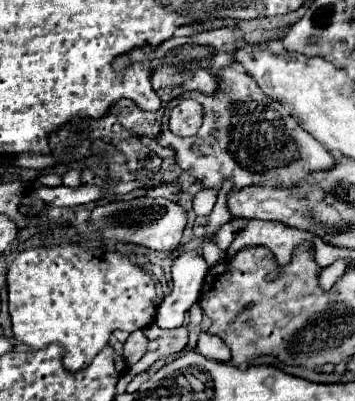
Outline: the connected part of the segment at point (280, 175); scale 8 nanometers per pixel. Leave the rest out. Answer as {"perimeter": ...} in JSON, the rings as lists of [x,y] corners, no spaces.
{"perimeter":[[[224,67],[216,73],[216,79],[218,91],[210,97],[200,91],[190,91],[192,99],[204,103],[202,129],[194,137],[178,137],[168,129],[168,115],[164,115],[162,133],[156,139],[162,147],[172,149],[176,163],[186,173],[200,179],[204,187],[220,189],[226,177],[234,181],[234,189],[246,185],[290,187],[314,171],[334,167],[334,157],[292,117],[274,121],[258,119],[258,107],[266,107],[268,99],[246,71],[240,67]]]}

